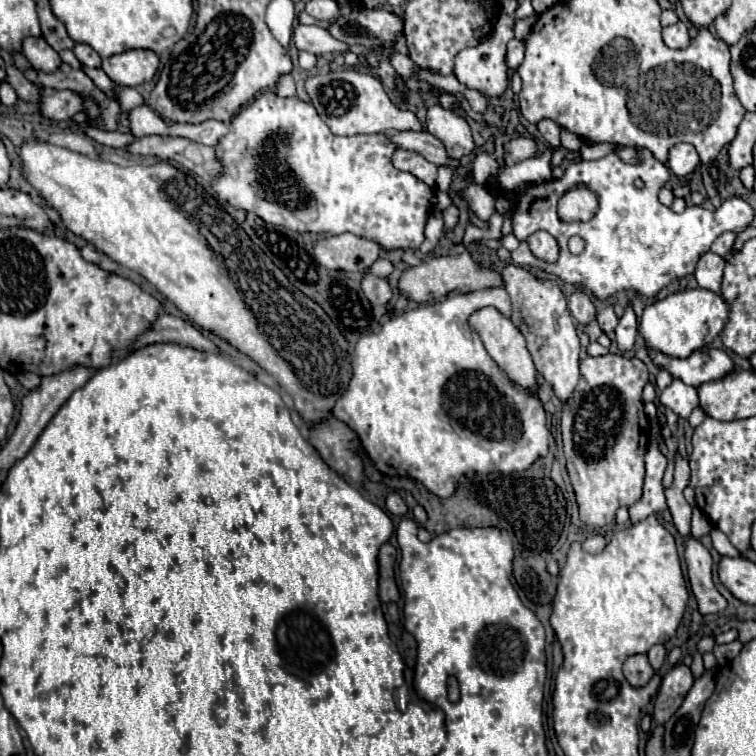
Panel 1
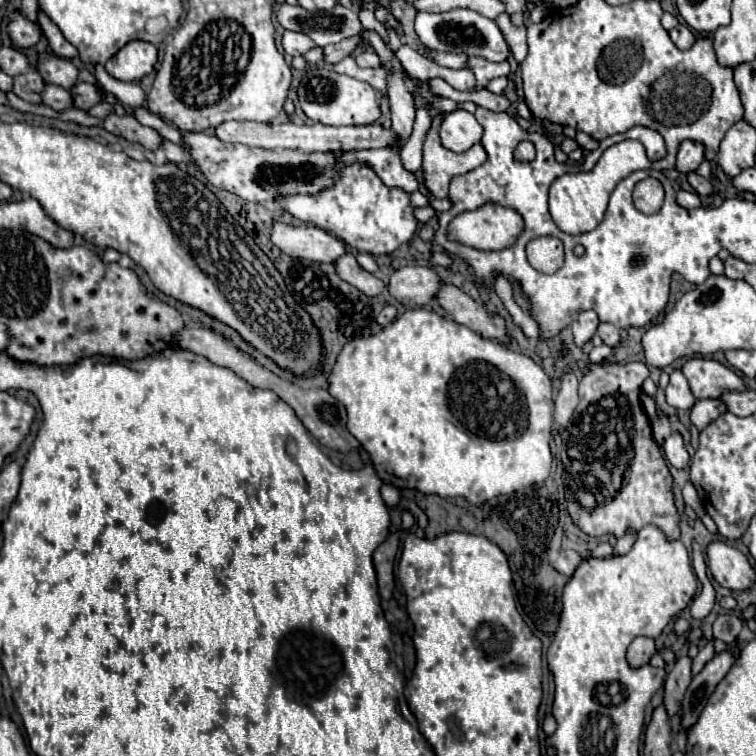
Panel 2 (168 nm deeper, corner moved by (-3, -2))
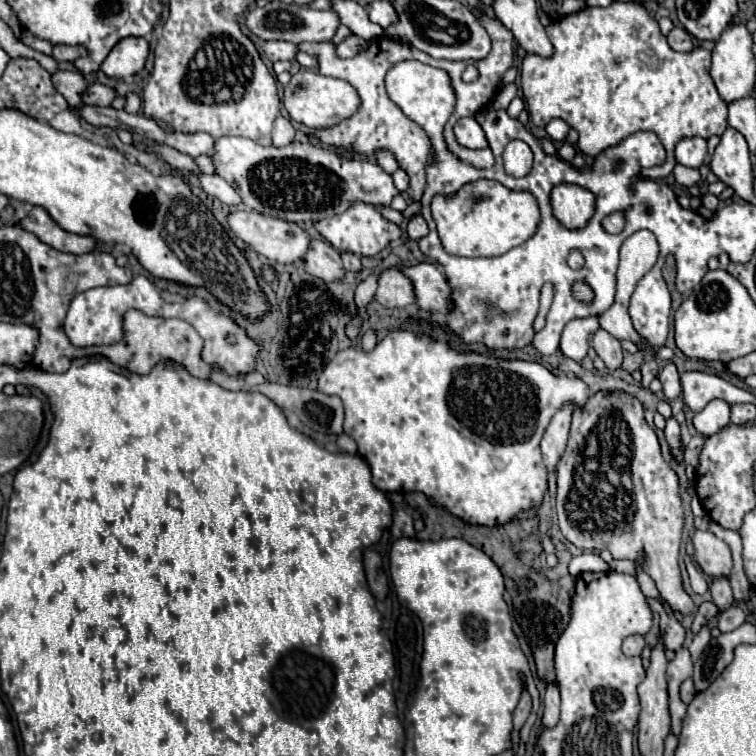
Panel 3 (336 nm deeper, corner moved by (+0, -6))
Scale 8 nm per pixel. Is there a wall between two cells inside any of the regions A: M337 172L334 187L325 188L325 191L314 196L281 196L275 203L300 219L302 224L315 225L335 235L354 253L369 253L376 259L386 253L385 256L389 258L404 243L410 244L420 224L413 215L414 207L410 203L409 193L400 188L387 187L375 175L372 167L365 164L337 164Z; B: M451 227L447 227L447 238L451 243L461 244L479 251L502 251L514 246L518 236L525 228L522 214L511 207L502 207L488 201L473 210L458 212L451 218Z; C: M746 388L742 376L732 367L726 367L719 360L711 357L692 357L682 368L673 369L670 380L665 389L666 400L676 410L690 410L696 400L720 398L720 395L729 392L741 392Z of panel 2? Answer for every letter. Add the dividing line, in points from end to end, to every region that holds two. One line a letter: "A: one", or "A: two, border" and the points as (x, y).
A: one
B: one
C: two, border (680, 368), (688, 384), (696, 399)

